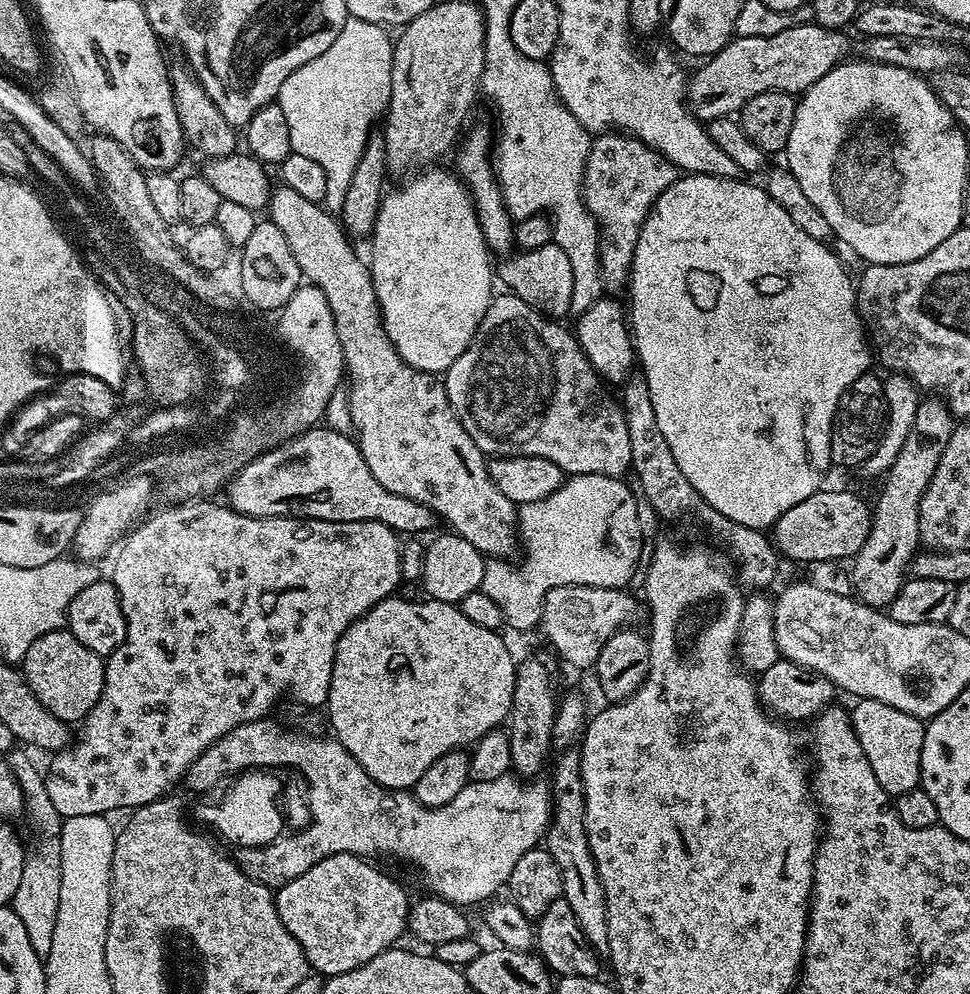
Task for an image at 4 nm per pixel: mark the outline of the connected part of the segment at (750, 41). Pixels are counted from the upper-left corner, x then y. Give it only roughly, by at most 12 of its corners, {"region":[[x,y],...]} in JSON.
{"region":[[811,22],[736,36],[691,73],[697,120],[803,94],[849,55]]}

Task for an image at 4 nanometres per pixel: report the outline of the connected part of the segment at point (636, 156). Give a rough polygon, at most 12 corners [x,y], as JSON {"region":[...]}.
{"region":[[619,130],[597,135],[582,195],[605,289],[630,279],[638,234],[678,178]]}

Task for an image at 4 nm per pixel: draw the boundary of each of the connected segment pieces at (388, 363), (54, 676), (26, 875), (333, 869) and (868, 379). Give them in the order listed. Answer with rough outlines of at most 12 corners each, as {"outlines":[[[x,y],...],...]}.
{"outlines":[[[323,203],[267,219],[326,296],[370,474],[488,558],[518,548],[439,375],[384,329],[369,265]],[[67,630],[42,634],[22,661],[38,702],[83,721],[105,657]],[[11,753],[24,812],[40,841],[11,908],[47,958],[58,919],[60,826],[45,773]],[[349,852],[275,889],[309,969],[393,947],[410,899]],[[884,381],[850,382],[832,423],[838,469],[859,469],[884,436]]]}

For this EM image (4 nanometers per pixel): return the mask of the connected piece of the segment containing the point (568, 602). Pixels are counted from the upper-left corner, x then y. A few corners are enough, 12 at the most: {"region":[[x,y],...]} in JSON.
{"region":[[573,584],[546,594],[551,651],[591,669],[641,601],[624,588]]}

